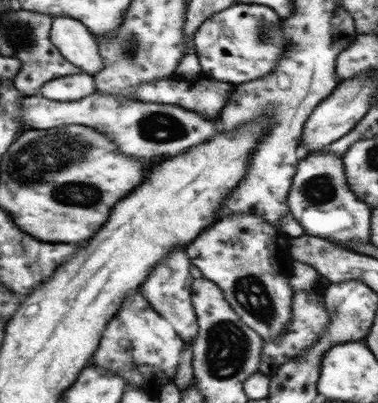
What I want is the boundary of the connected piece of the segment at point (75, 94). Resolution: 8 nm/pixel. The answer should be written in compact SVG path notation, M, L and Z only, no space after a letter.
M87 72L53 79L41 87L43 97L57 101L73 101L83 99L95 92L93 76Z

